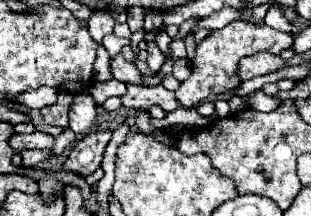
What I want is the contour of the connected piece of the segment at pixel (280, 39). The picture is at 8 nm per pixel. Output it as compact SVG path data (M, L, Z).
M234 20L226 28L212 30L198 46L196 46L196 58L192 62L192 74L186 78L180 88L176 90L176 98L184 108L194 108L196 104L204 102L212 94L222 94L230 92L240 84L236 68L238 60L242 56L250 56L262 50L268 50L270 54L278 54L284 48L292 46L292 36L280 30L274 30L266 24L252 24L244 20Z

